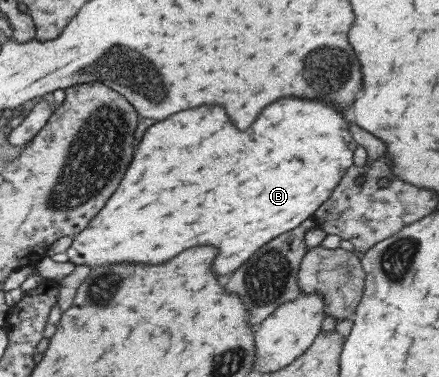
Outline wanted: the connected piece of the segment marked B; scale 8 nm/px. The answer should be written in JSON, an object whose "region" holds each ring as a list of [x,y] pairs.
{"region":[[[300,97],[274,101],[244,131],[234,129],[220,105],[200,105],[174,113],[146,129],[118,189],[86,229],[73,237],[66,251],[68,258],[75,265],[104,265],[114,261],[156,265],[176,257],[182,249],[214,245],[220,249],[214,271],[228,275],[264,243],[299,227],[332,195],[346,169],[353,164],[354,149],[358,147],[348,125],[350,121],[336,105]]]}

